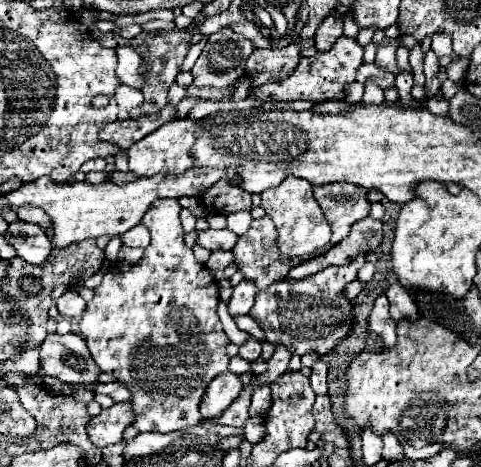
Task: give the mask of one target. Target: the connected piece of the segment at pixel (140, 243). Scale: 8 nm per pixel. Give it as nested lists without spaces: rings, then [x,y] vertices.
[[[136,225],[134,229],[126,231],[122,239],[124,239],[124,243],[128,247],[142,247],[142,249],[146,249],[146,245],[150,245],[150,233],[148,233],[148,229],[144,225]]]

